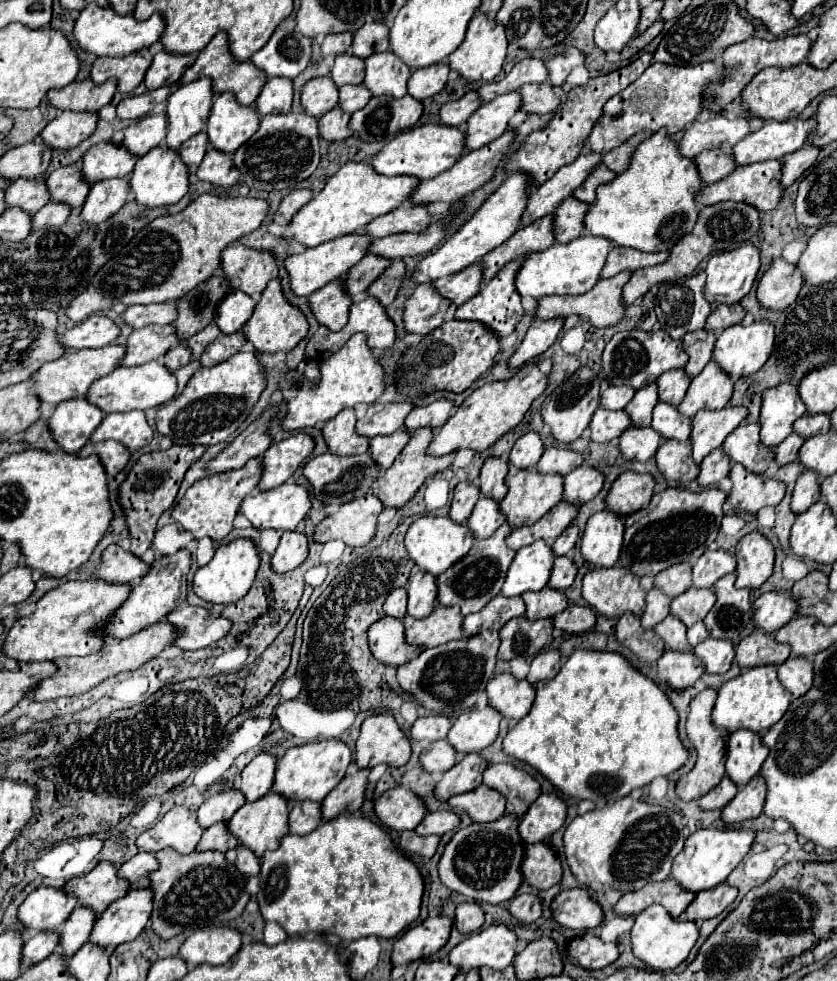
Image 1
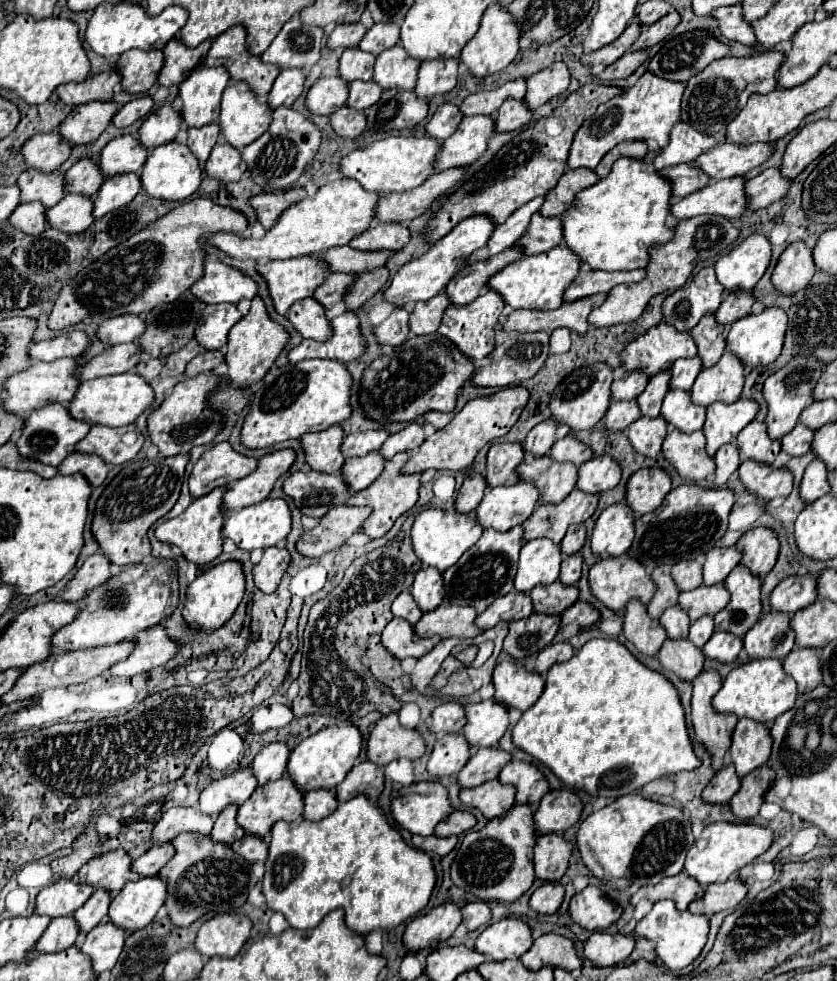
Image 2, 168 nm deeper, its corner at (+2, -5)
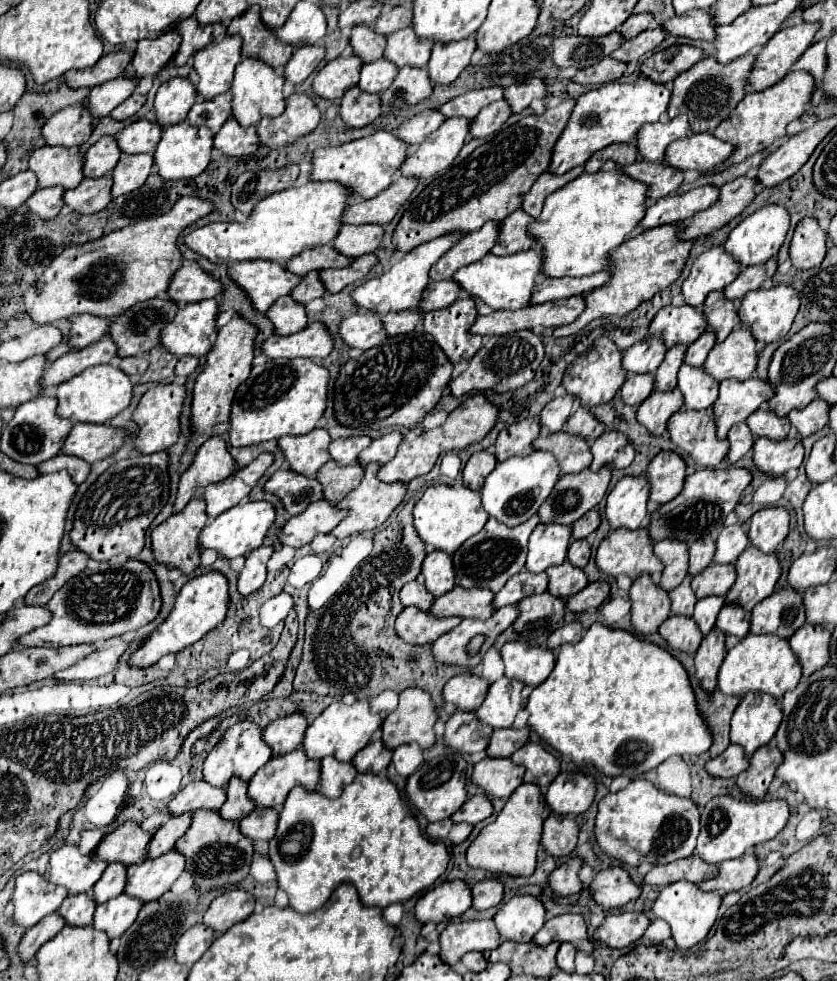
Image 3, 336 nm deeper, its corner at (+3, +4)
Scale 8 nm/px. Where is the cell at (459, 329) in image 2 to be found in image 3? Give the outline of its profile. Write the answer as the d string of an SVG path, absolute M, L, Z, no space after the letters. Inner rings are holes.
M473 297L457 299L445 309L435 309L425 315L425 333L433 335L437 345L445 351L451 363L471 359L483 343L481 335L469 333L477 319L477 305Z

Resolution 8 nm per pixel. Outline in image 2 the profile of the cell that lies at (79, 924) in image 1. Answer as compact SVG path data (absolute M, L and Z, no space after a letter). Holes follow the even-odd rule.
M96 890L88 900L86 906L80 906L74 912L74 918L82 930L82 934L90 932L94 926L98 926L100 922L106 920L108 916L108 906L112 902L112 894L108 890Z

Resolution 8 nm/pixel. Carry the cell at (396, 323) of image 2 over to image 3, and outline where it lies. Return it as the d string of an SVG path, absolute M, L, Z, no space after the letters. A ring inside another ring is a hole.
M355 313L343 319L339 333L347 345L363 351L377 347L387 339L385 329L381 329L381 315L377 313Z

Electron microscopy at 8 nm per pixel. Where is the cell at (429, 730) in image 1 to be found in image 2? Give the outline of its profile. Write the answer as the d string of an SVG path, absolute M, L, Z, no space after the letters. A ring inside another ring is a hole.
M452 700L452 702L440 704L432 712L432 726L430 726L430 730L434 734L462 732L464 724L466 724L466 708L460 702Z

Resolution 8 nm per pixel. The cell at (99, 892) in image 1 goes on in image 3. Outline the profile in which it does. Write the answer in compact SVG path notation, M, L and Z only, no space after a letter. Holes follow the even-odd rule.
M123 823L113 833L105 835L97 849L93 851L93 859L105 861L105 863L125 863L135 865L137 861L147 859L147 845L151 841L151 833L141 831L139 823Z

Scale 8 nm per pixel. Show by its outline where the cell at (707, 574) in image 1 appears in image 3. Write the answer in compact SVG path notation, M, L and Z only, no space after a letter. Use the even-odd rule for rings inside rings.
M745 525L725 527L721 531L721 535L717 537L717 549L715 549L713 563L729 565L729 563L737 561L737 557L745 551L747 543L749 543L749 537L747 537L747 527Z

